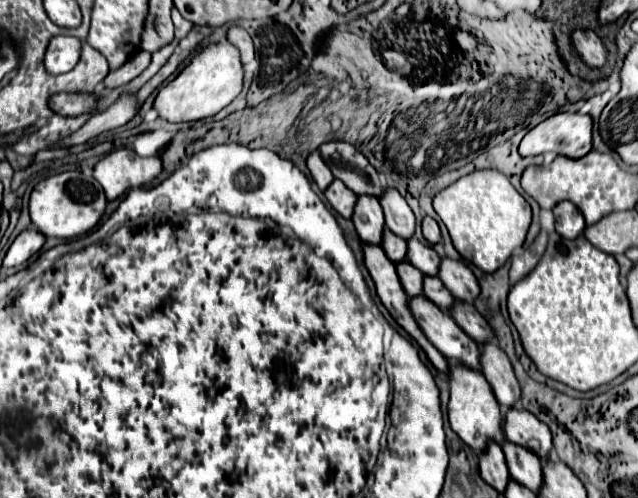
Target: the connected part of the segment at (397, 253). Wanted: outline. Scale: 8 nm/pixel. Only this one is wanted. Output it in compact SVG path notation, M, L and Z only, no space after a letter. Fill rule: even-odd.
M385 227L385 239L381 239L381 247L383 247L385 255L387 255L393 263L407 259L407 243L405 243L405 239L393 235L387 227Z

